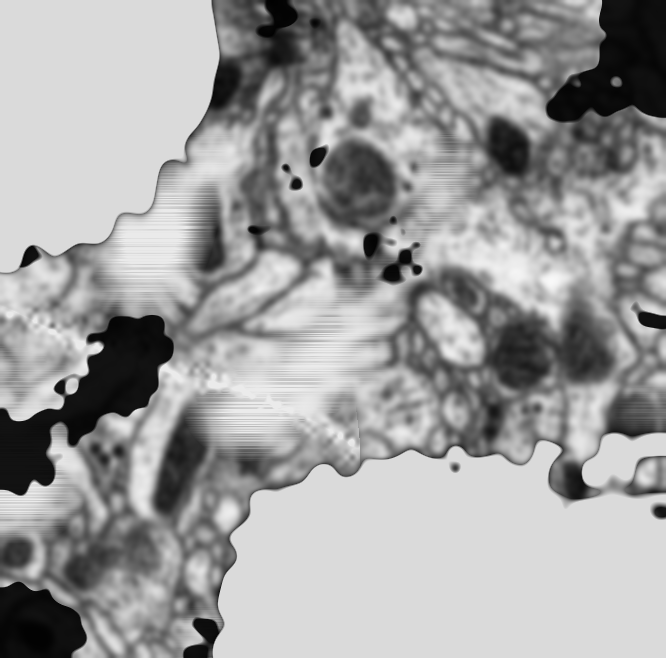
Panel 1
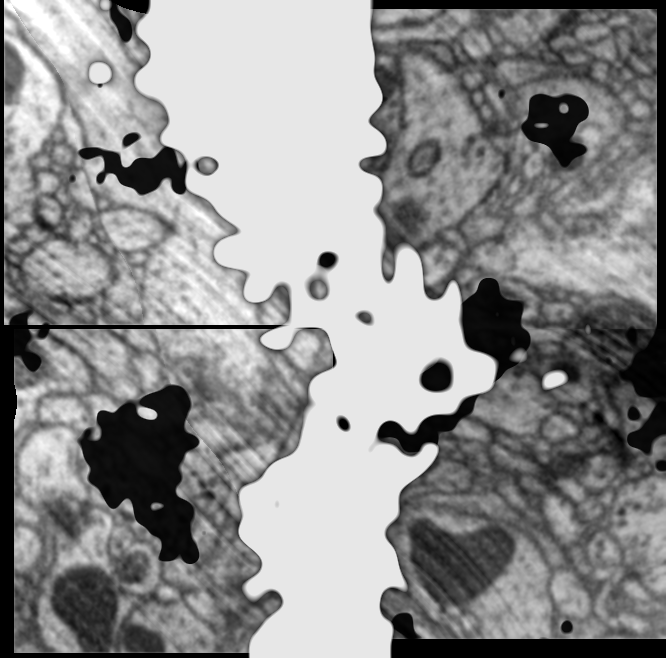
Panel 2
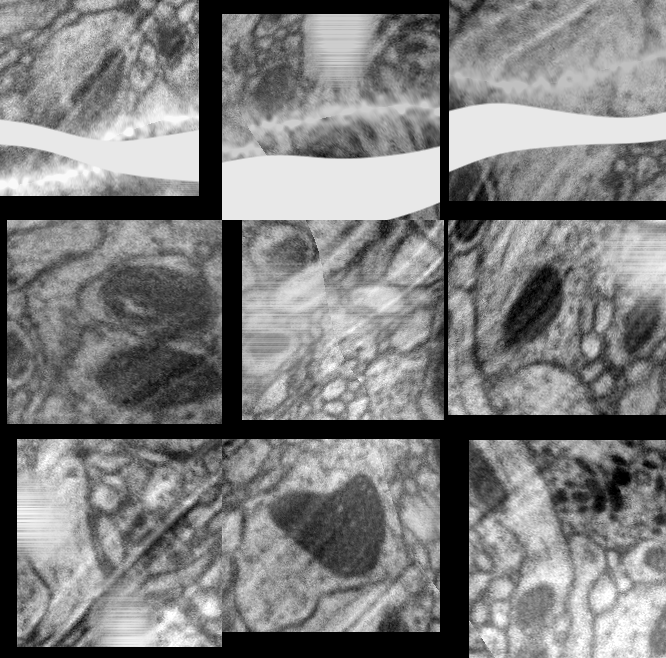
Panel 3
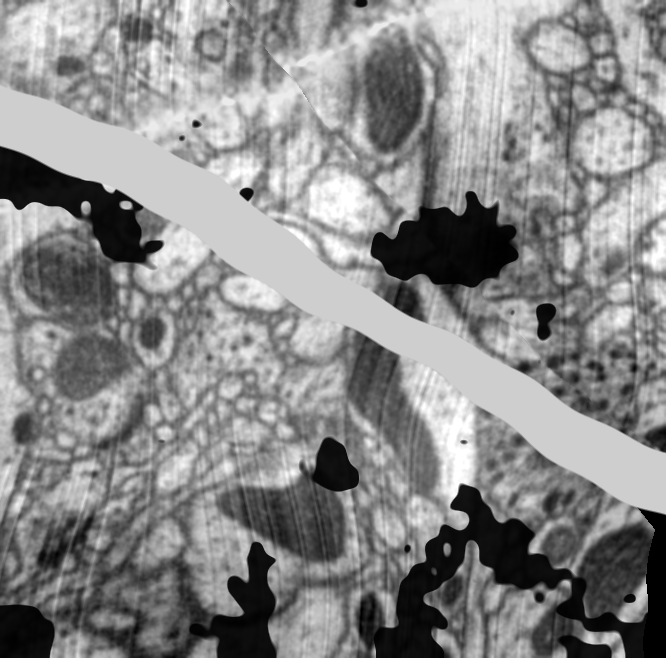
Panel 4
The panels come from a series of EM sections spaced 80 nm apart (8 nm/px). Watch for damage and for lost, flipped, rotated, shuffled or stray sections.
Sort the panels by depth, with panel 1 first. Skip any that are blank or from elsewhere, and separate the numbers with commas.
1, 2, 4, 3

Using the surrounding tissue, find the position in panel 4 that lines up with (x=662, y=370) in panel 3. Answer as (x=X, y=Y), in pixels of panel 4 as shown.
(x=641, y=287)

